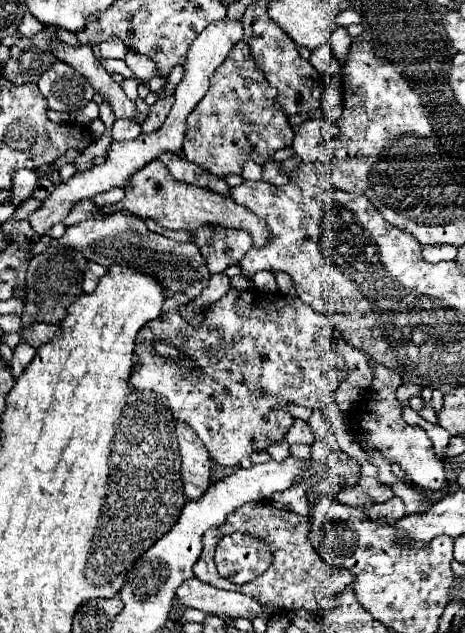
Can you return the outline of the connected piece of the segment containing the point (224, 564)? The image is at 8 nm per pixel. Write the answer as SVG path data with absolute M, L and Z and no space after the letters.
M232 532L218 542L214 562L222 578L234 584L246 584L268 568L272 548L258 536Z

